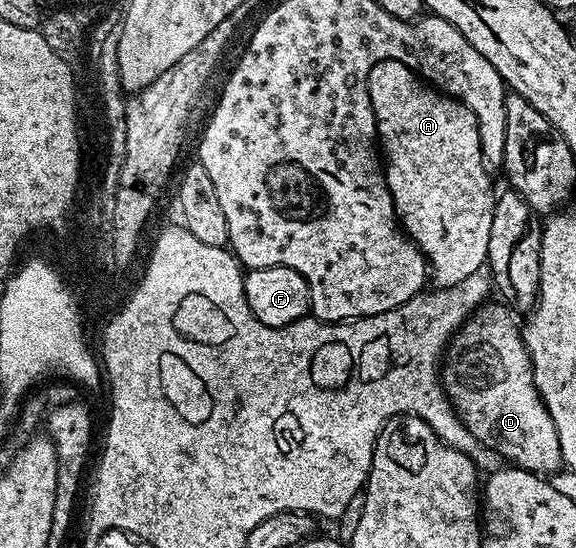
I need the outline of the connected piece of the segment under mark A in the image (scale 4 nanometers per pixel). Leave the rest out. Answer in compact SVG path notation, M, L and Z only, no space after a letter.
M382 61L371 68L369 99L375 116L377 141L385 154L387 186L403 232L423 252L436 286L456 285L461 279L469 279L473 271L484 268L487 260L489 230L497 196L496 190L491 190L492 174L483 163L479 128L473 111L456 101L454 96L440 93L405 61Z

